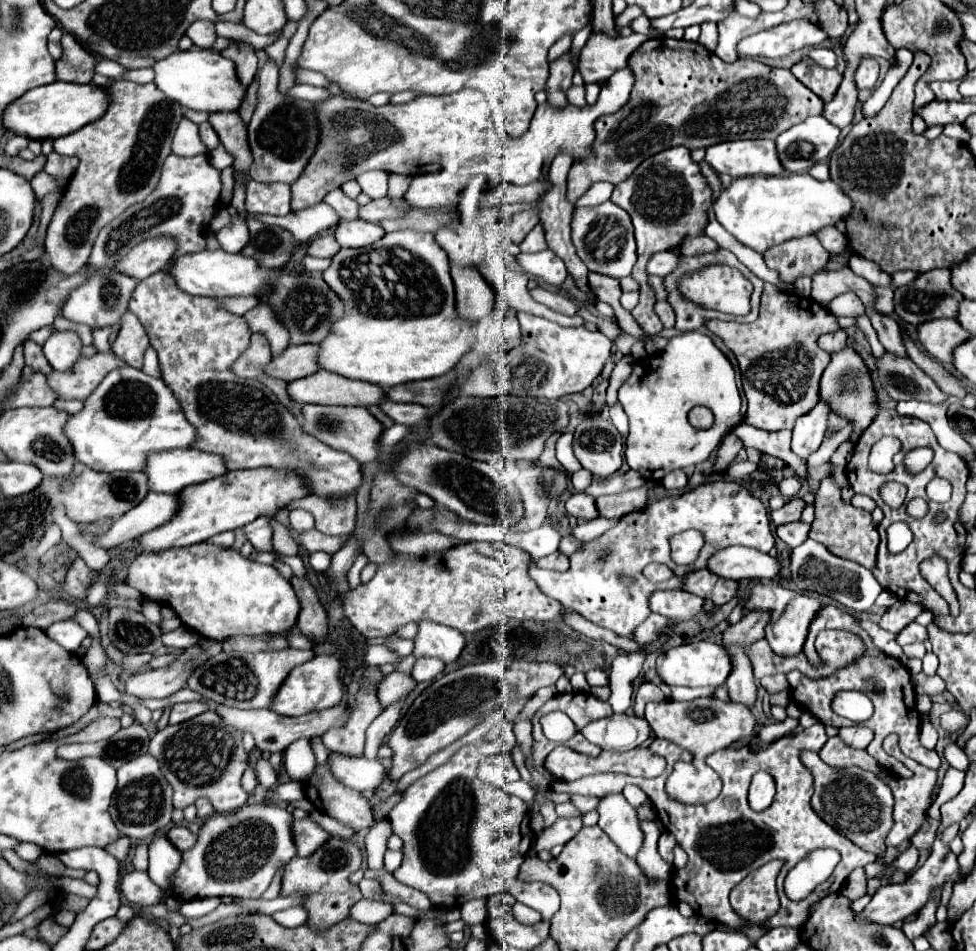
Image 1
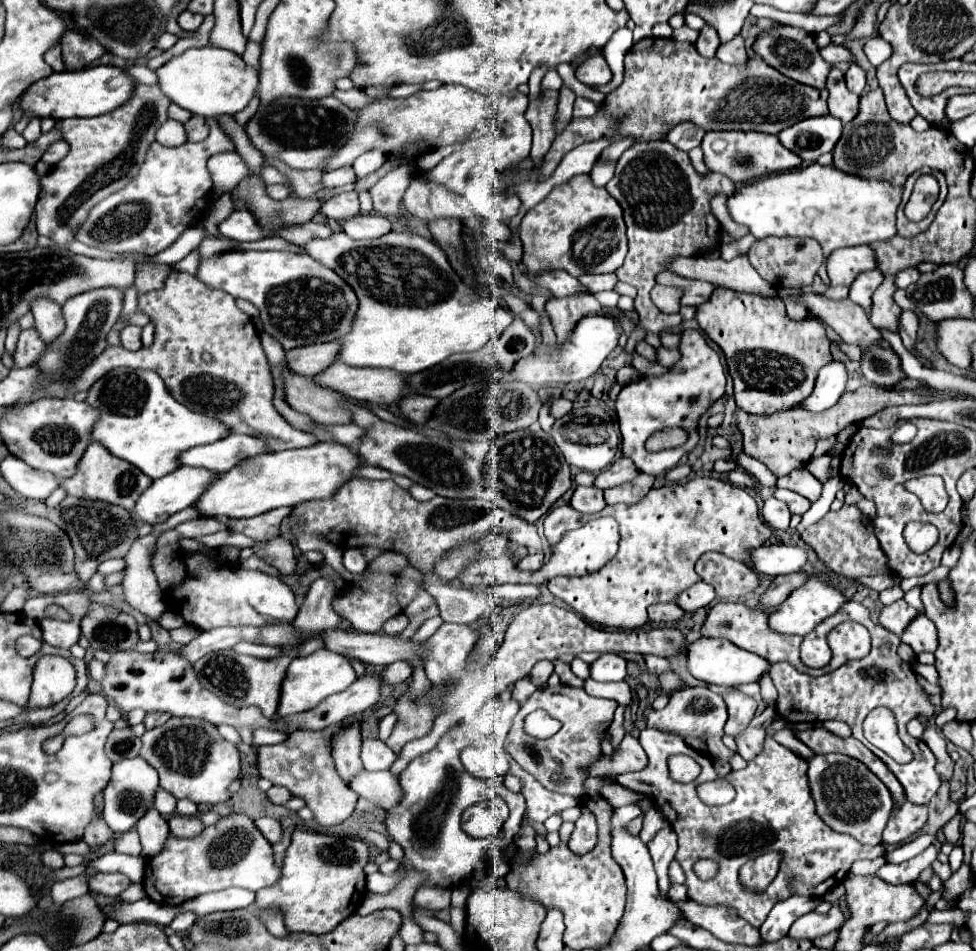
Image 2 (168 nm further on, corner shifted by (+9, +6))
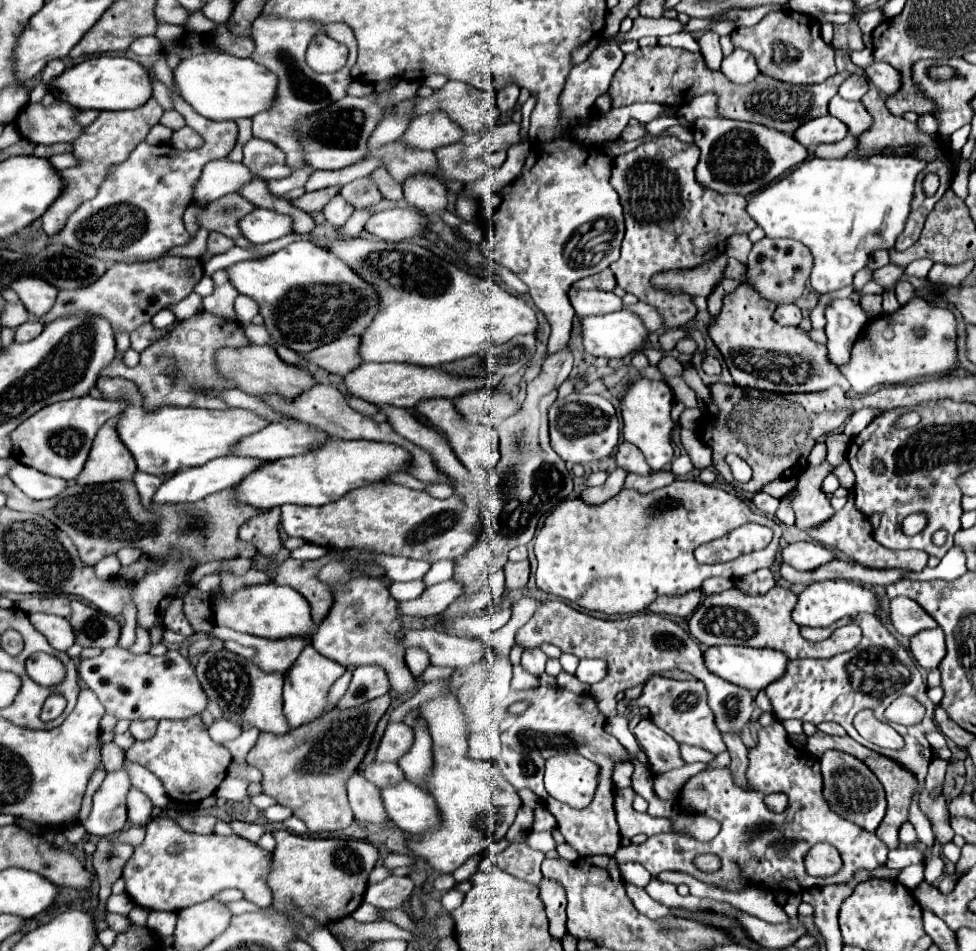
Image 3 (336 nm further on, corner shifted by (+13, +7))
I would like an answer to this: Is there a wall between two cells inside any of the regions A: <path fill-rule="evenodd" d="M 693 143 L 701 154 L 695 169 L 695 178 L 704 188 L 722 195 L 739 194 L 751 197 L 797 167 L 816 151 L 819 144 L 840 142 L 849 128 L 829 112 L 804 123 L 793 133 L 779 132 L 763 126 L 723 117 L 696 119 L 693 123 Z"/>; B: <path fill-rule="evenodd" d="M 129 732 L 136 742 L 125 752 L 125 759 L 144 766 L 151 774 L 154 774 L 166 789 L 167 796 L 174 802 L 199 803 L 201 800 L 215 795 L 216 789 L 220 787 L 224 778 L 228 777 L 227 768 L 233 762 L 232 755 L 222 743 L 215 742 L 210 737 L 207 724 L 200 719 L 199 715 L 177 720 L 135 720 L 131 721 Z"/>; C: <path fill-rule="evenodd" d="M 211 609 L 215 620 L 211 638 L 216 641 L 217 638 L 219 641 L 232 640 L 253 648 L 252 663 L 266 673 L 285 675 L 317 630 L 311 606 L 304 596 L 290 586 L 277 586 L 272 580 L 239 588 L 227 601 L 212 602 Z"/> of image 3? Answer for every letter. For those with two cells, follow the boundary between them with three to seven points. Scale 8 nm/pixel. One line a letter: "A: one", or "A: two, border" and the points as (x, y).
A: two, border (793, 133), (793, 137), (810, 154)
B: two, border (159, 721), (155, 733), (149, 739), (136, 741)
C: two, border (215, 625), (226, 626), (237, 631), (268, 639), (293, 637), (304, 638), (309, 642)

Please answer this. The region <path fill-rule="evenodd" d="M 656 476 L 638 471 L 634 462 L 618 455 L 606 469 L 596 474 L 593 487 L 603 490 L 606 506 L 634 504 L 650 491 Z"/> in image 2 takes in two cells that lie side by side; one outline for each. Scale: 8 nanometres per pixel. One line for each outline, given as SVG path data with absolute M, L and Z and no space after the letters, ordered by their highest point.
M618 455L610 466L596 474L593 487L606 490L618 485L623 485L623 483L633 481L638 473L641 472L638 471L636 465L634 465L634 462L632 462L631 459Z
M641 472L633 481L603 490L606 506L618 503L634 504L643 500L650 491L655 479L656 476L649 476Z

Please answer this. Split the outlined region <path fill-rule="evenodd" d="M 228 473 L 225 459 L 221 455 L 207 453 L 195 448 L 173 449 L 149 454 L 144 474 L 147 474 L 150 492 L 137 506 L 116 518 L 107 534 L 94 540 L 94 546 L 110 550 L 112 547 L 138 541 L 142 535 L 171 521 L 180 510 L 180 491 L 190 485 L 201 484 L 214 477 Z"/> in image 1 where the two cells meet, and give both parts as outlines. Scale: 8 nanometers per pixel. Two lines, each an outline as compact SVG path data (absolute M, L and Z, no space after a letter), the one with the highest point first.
M195 448L173 449L149 454L144 474L147 474L150 491L180 493L190 485L201 484L214 477L228 473L225 459L221 455L207 453Z
M150 491L141 503L116 518L109 532L93 541L94 546L110 550L128 541L138 541L142 535L171 521L181 504L180 493Z

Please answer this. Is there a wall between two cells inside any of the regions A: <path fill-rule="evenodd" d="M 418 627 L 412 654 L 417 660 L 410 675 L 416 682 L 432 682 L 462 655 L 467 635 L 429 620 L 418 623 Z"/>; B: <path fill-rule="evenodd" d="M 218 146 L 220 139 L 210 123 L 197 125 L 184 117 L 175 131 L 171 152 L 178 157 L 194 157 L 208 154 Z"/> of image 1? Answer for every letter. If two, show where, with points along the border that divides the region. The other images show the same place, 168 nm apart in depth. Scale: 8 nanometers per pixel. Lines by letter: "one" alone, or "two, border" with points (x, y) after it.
A: two, border (417, 658), (436, 657), (446, 665)
B: two, border (198, 125), (199, 140), (208, 151)

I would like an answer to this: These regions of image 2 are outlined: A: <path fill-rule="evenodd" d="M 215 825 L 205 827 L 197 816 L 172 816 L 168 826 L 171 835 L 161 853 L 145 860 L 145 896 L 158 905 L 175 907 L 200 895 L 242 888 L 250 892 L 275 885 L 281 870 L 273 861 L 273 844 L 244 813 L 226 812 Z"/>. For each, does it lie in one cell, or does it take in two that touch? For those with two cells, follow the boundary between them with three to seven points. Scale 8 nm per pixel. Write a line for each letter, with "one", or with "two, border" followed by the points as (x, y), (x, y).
A: two, border (205, 827), (193, 837), (183, 838), (171, 835)

